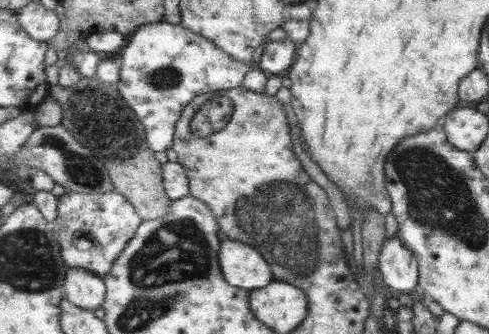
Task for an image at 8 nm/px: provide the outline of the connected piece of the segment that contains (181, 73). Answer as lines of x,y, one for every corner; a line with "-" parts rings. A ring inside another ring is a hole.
166,21
141,25
128,38
124,49
120,52
119,64
121,80
117,83
118,89
121,90
122,97
127,104
138,113
140,121
146,126
147,141
150,141
150,149
154,152
173,149
173,143
176,140
174,137
176,123
182,121
182,113
186,113
186,107
196,97
206,95
210,99
220,90
230,91
230,89
240,87
245,83
247,73
254,68
251,64
233,58
202,34
194,33
194,30
182,24

